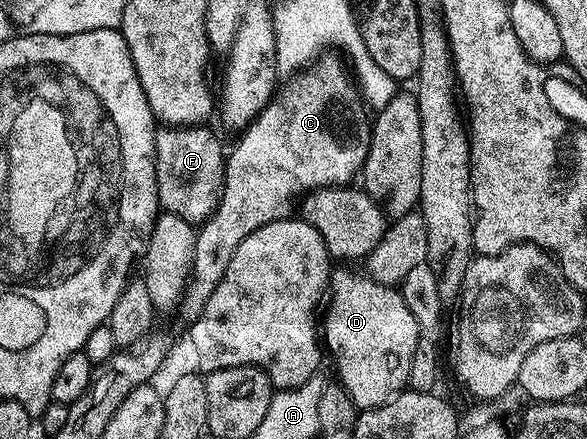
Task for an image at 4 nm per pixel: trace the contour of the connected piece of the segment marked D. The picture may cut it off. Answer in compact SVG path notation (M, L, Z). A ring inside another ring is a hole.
M333 269L330 275L330 298L328 315L322 318L322 342L332 353L332 362L336 365L339 385L350 396L357 411L373 410L391 402L397 394L408 386L410 363L414 360L414 348L421 333L418 320L414 320L409 299L395 286L387 286L374 280L367 272L360 274L356 270Z

